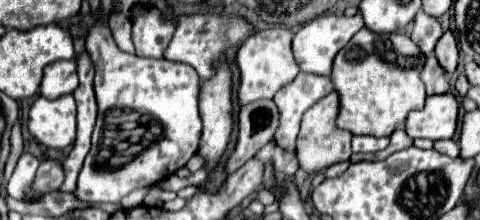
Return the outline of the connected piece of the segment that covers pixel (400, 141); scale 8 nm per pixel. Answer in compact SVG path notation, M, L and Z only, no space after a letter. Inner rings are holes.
M398 127L398 129L390 135L390 145L388 145L384 151L378 151L378 153L366 153L366 155L352 155L350 161L352 161L352 163L362 161L362 159L380 161L380 159L386 159L386 157L390 157L392 153L402 151L402 149L408 149L408 147L412 147L412 139L408 137L408 133L406 133L404 127Z

